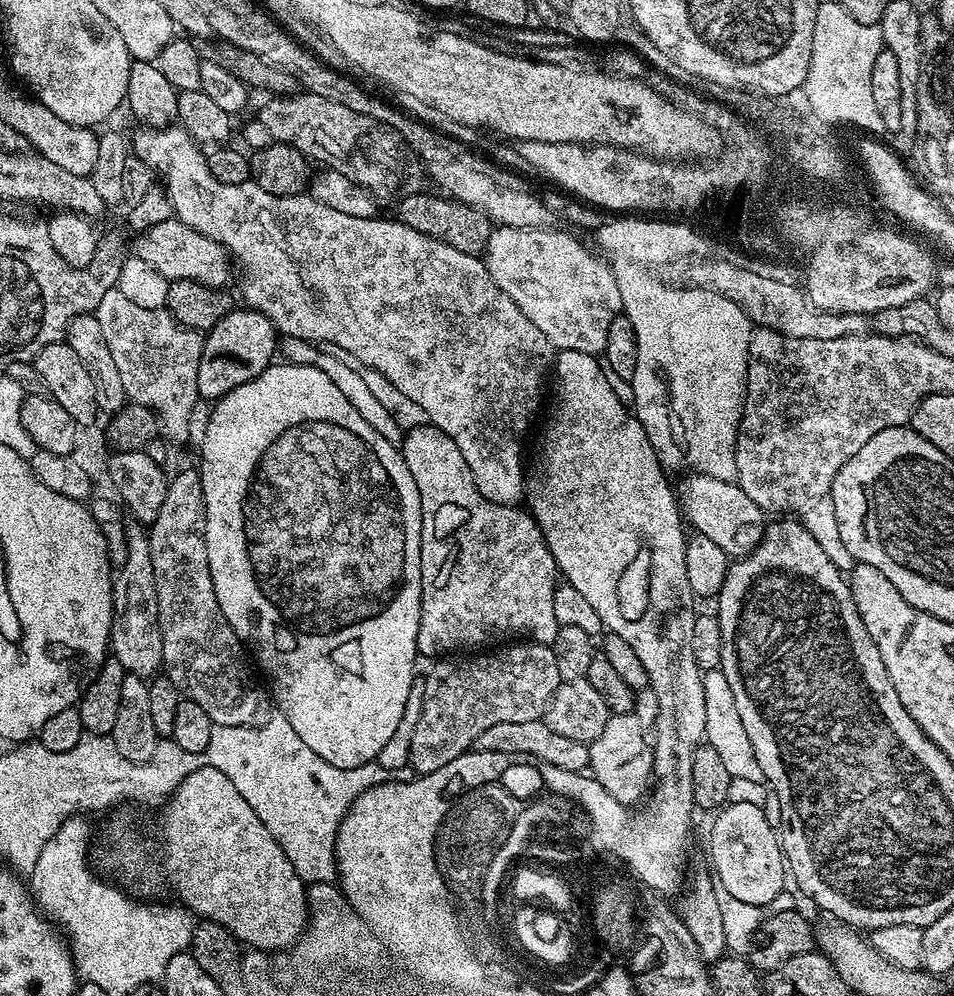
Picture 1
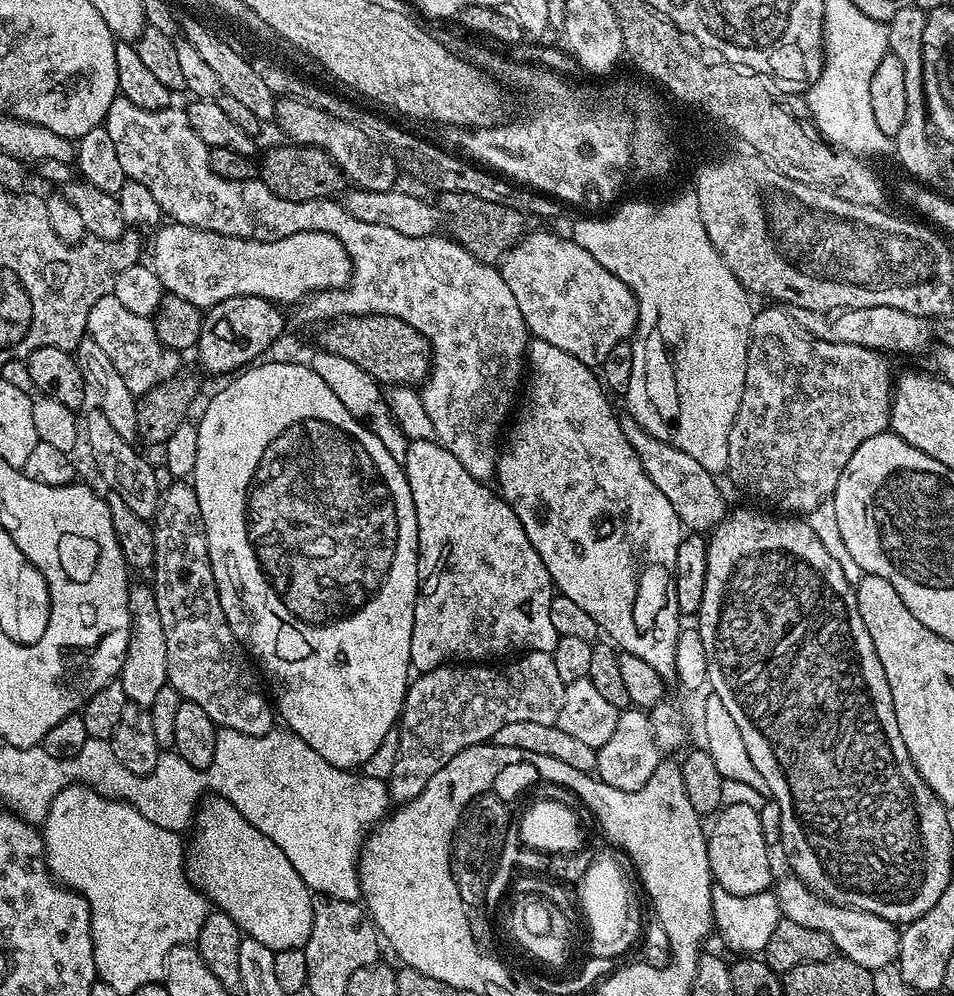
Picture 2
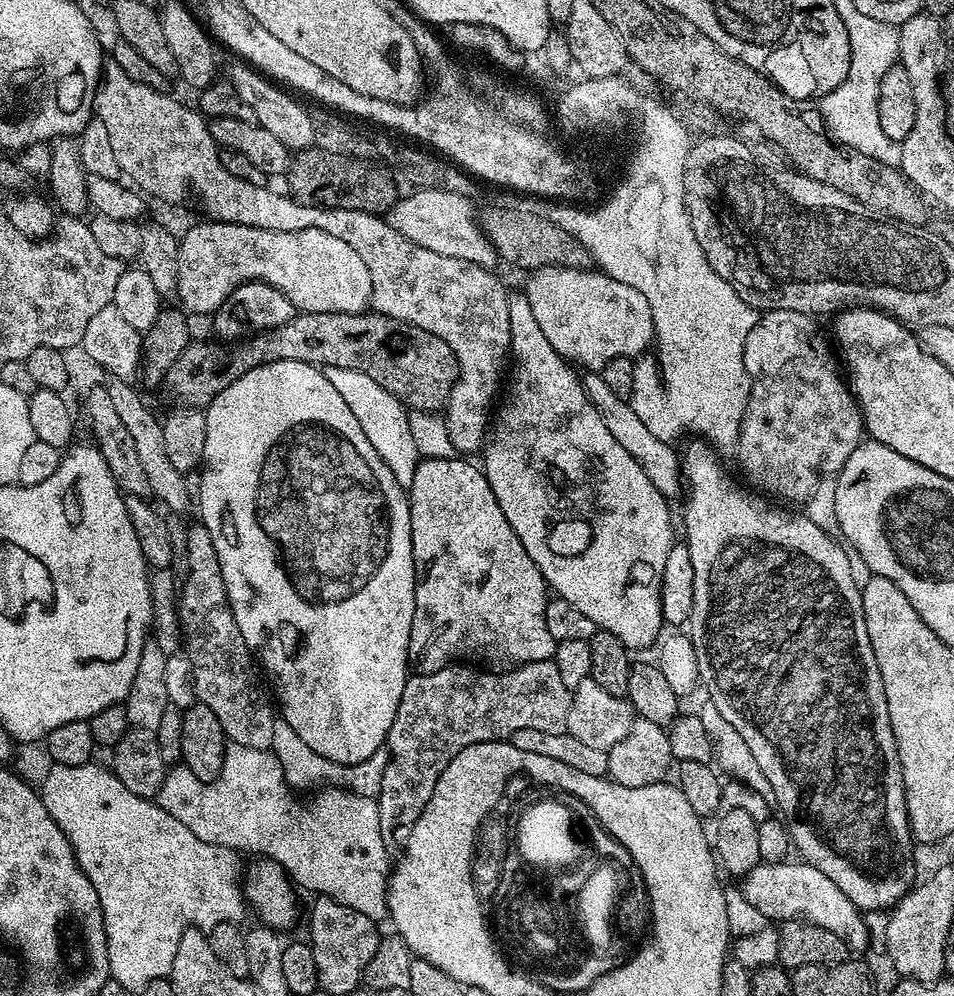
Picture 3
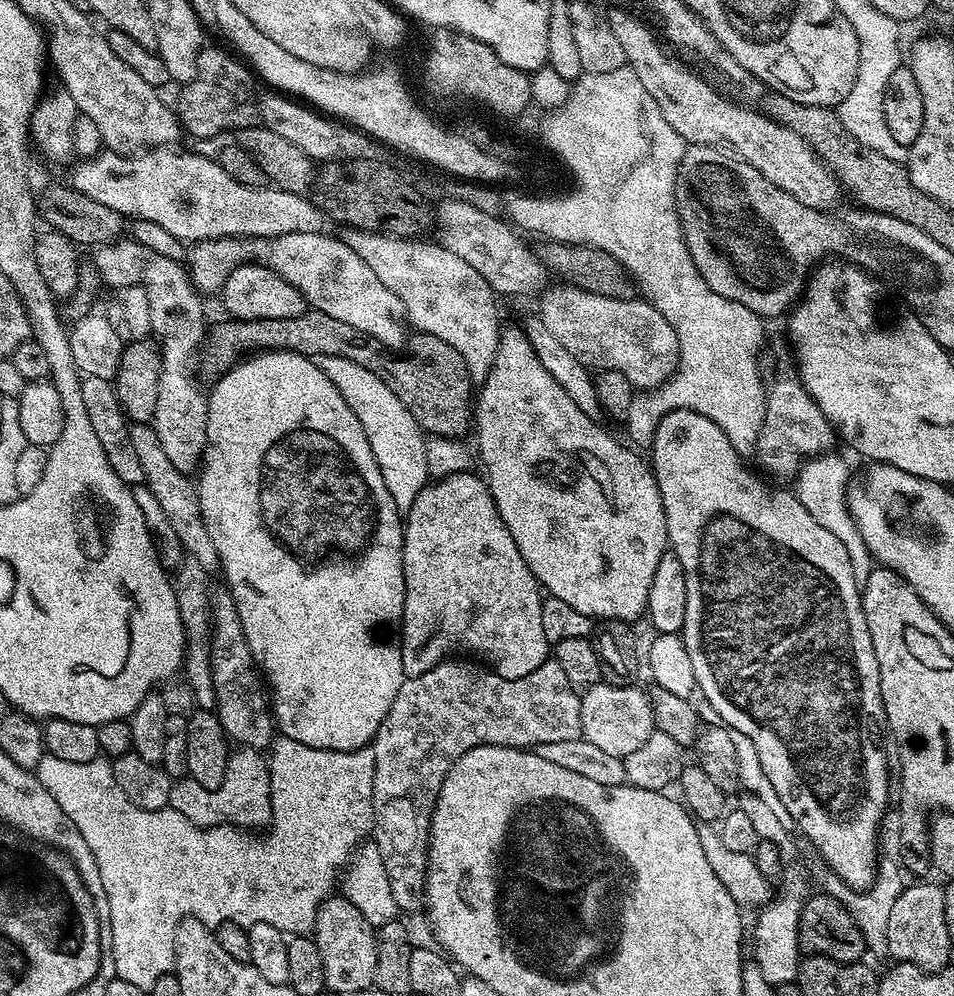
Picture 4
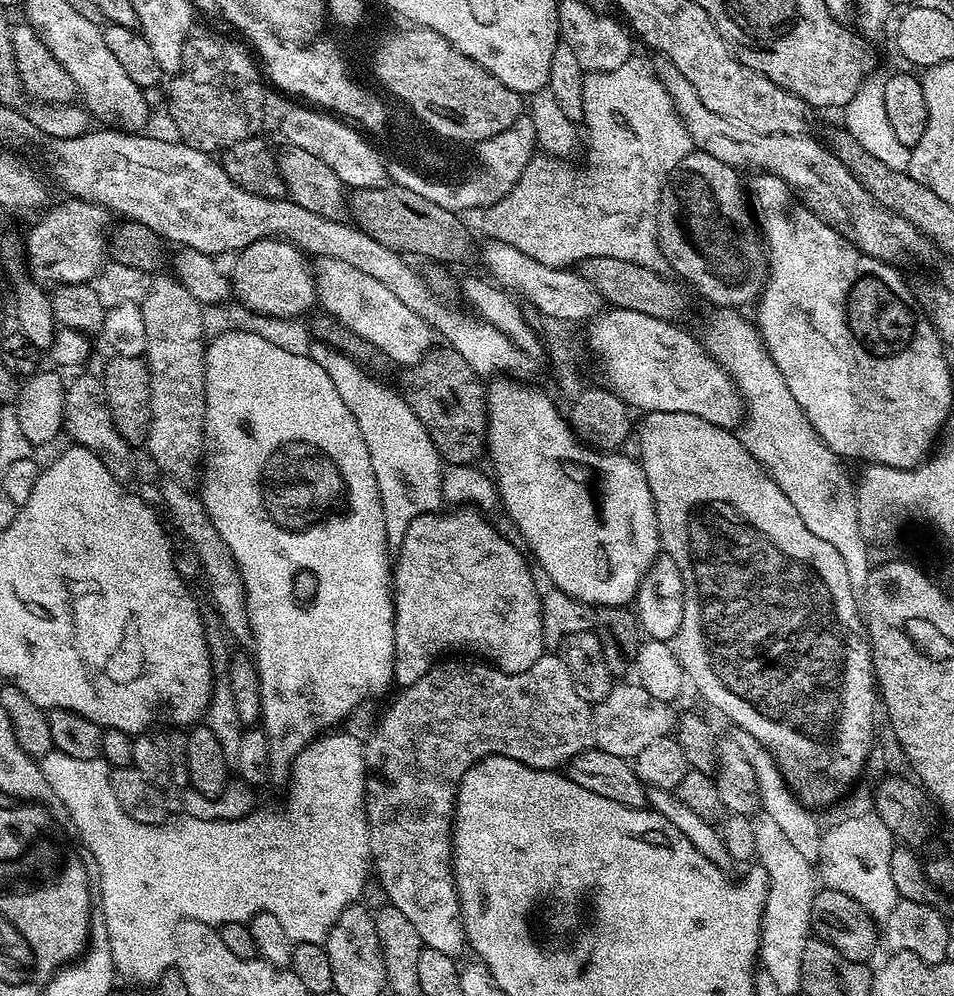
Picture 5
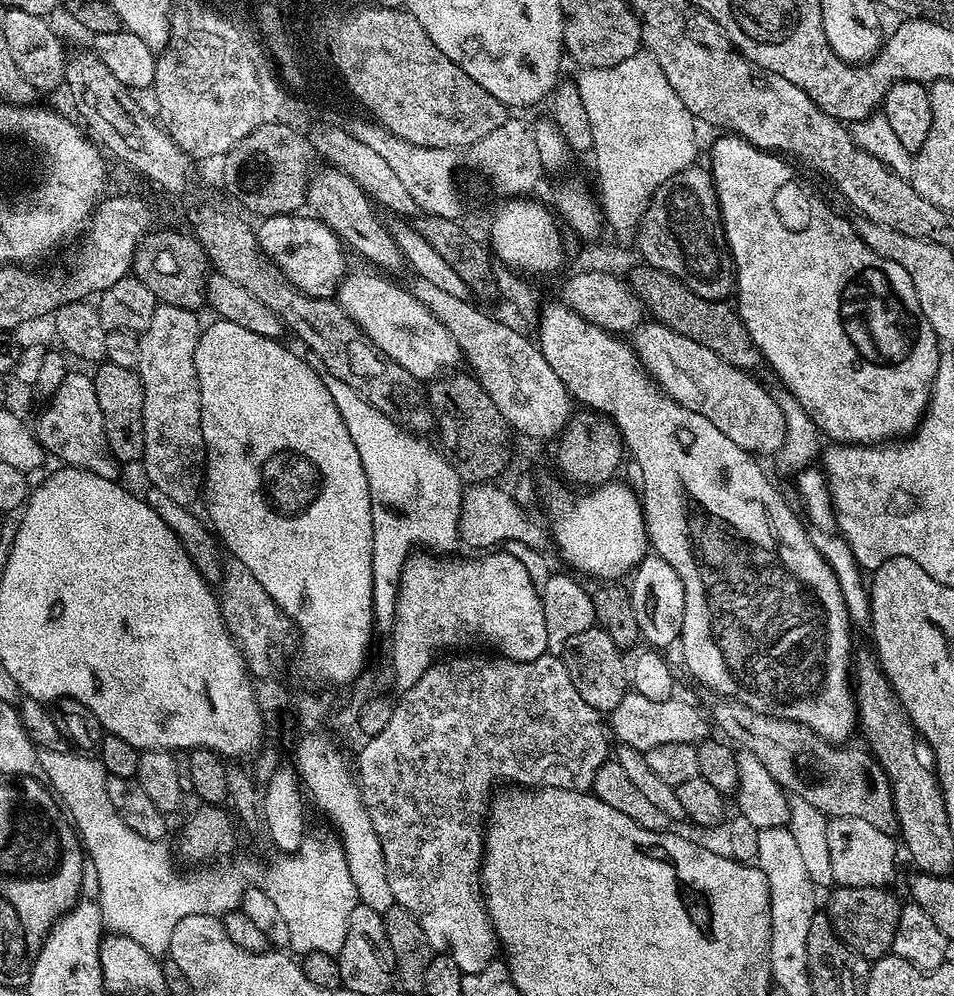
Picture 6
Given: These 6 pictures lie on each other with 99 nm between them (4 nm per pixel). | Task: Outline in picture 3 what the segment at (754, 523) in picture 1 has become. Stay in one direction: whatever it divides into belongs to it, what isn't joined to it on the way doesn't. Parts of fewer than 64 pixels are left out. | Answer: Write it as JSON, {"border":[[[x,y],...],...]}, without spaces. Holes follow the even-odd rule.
{"border":[[[588,370],[583,373],[584,389],[590,398],[592,405],[598,410],[598,414],[602,418],[602,422],[606,422],[606,427],[610,429],[610,434],[614,434],[614,438],[619,442],[625,450],[630,454],[630,458],[634,458],[634,462],[638,462],[638,466],[642,466],[646,478],[650,478],[650,482],[654,482],[654,490],[658,490],[666,498],[681,495],[682,492],[682,456],[679,451],[676,452],[669,441],[658,438],[655,434],[650,434],[650,429],[646,427],[646,422],[642,422],[642,418],[638,418],[638,414],[634,414],[631,403],[629,401],[618,398],[618,394],[614,394],[614,390],[610,390],[610,386],[606,386],[606,382],[600,377],[599,371]]]}

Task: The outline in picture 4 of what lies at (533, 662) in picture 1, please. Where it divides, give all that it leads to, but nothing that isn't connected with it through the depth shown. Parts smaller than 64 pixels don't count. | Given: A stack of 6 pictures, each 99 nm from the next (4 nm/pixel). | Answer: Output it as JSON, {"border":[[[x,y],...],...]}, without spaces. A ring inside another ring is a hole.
{"border":[[[449,658],[443,664],[426,670],[426,674],[410,676],[405,679],[404,684],[398,690],[398,698],[394,698],[394,706],[390,706],[390,714],[386,714],[386,718],[380,720],[376,737],[370,745],[374,750],[374,794],[372,795],[372,831],[370,836],[382,858],[382,866],[386,866],[386,878],[390,878],[390,890],[394,890],[394,902],[398,902],[401,913],[416,912],[419,908],[421,911],[422,896],[418,890],[423,889],[428,875],[428,831],[432,825],[432,812],[436,809],[438,794],[442,790],[442,782],[446,778],[446,774],[450,774],[454,762],[458,762],[458,758],[462,758],[462,754],[466,754],[483,744],[493,744],[513,750],[535,750],[539,744],[546,742],[570,742],[581,739],[582,710],[580,709],[580,697],[581,693],[570,686],[570,678],[566,678],[562,666],[558,666],[555,658],[549,658],[545,664],[538,666],[538,670],[530,670],[530,674],[526,674],[526,678],[514,678],[513,680],[502,678],[491,668],[481,666],[476,662],[469,662],[464,658]]]}

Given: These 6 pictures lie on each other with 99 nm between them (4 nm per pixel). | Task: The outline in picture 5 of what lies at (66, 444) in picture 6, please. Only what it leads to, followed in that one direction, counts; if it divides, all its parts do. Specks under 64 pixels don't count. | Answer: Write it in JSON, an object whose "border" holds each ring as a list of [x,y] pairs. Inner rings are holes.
{"border":[[[99,375],[80,376],[76,381],[67,385],[64,394],[64,427],[67,435],[72,435],[77,445],[88,448],[114,474],[114,478],[121,482],[136,472],[136,460],[132,457],[133,445],[130,445],[118,434],[118,426],[114,426],[114,418],[110,418],[110,406],[106,402],[104,381]]]}

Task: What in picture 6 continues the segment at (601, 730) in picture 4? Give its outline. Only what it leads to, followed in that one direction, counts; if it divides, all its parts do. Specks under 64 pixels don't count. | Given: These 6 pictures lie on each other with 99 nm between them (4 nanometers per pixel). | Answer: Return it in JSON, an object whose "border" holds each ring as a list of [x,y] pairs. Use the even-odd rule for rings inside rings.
{"border":[[[633,690],[624,695],[622,702],[618,702],[618,706],[614,706],[610,714],[610,732],[615,743],[642,753],[648,752],[654,746],[662,746],[666,742],[696,744],[709,739],[708,726],[710,728],[709,721],[704,721],[703,714],[684,700],[671,698],[666,701],[650,701]]]}

